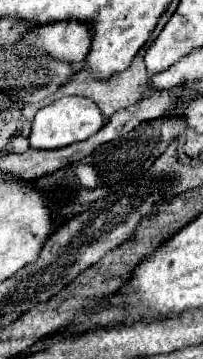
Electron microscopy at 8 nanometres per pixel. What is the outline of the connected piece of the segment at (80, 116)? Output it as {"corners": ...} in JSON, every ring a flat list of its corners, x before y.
{"corners":[[66,96,60,98,56,102,52,102,50,106,38,110,34,122,32,122,32,130,30,130,30,146,38,148,38,150,54,150,54,148,64,148,68,144,80,142,90,138,92,134,96,134,100,128,104,126,100,108,84,96]]}

